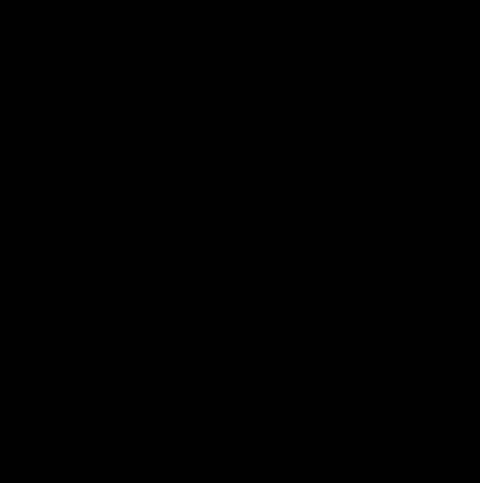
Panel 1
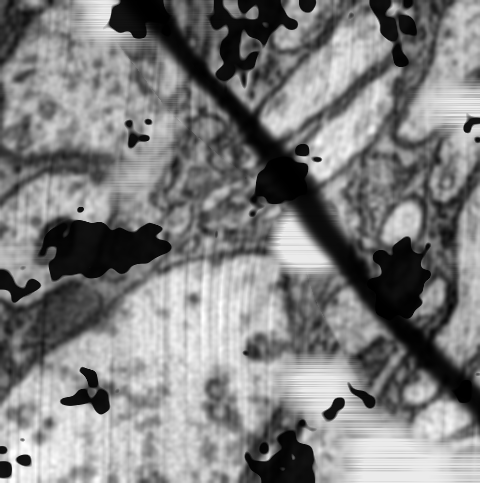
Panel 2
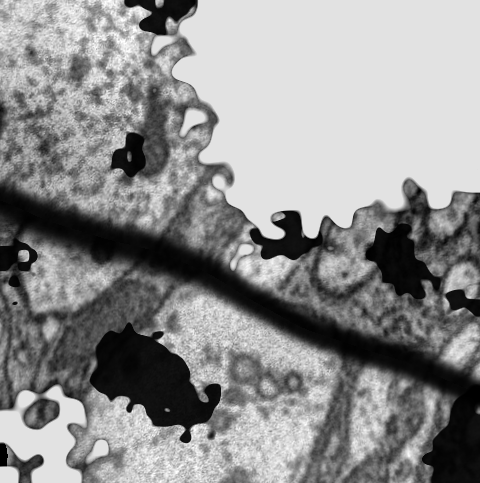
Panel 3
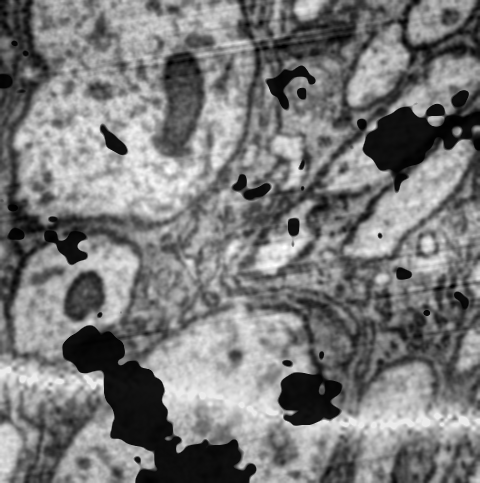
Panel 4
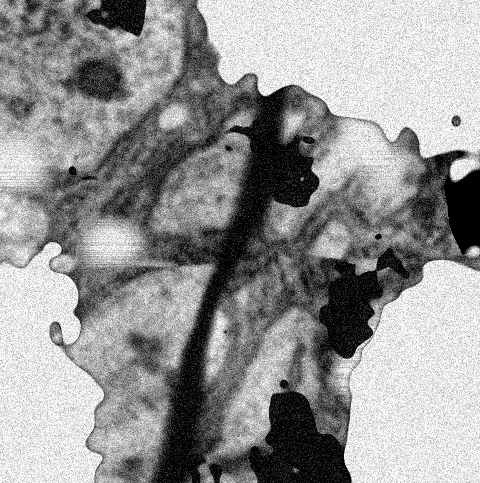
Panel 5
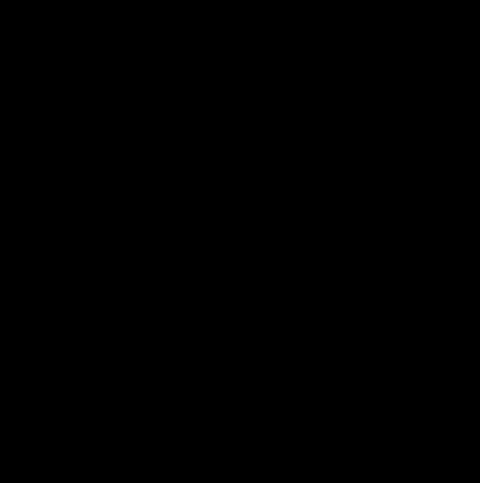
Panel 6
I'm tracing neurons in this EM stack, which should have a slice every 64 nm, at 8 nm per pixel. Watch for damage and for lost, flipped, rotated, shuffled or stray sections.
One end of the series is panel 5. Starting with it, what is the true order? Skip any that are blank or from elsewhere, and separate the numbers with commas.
5, 3, 4, 2

